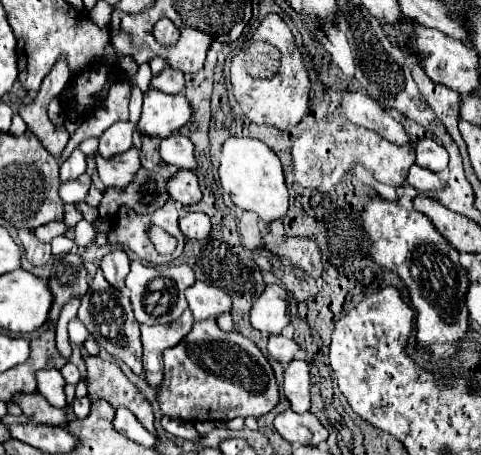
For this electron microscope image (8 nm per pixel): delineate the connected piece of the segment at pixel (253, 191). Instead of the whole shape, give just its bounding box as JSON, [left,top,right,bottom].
[219,137,287,221]

